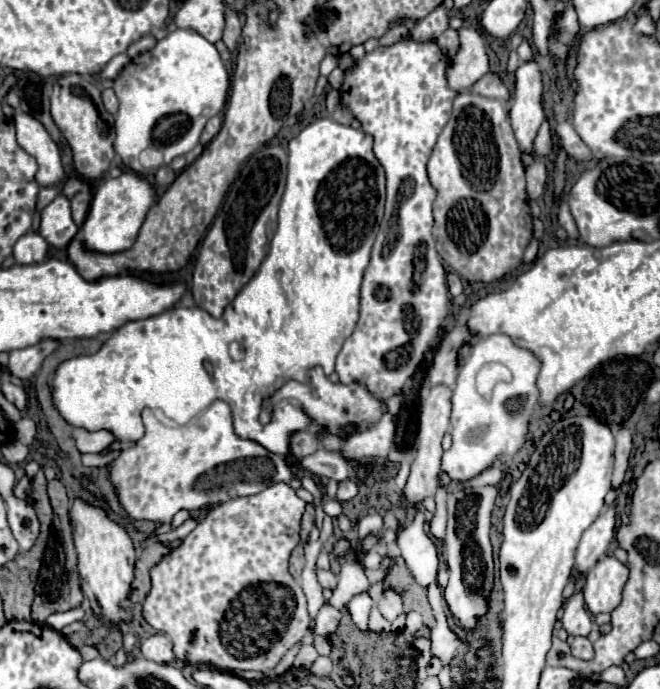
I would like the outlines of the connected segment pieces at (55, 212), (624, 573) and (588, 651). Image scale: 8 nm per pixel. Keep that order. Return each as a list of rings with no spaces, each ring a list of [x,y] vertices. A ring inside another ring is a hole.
[[[58,193],[56,199],[40,213],[40,235],[56,249],[68,247],[78,233],[76,223],[70,217],[70,201]]]
[[[604,555],[596,567],[586,575],[586,583],[582,589],[586,609],[592,615],[612,613],[620,599],[622,589],[628,581],[628,567],[622,565],[616,557]]]
[[[574,637],[570,647],[572,647],[572,655],[578,659],[592,659],[594,657],[592,643],[586,637]]]

